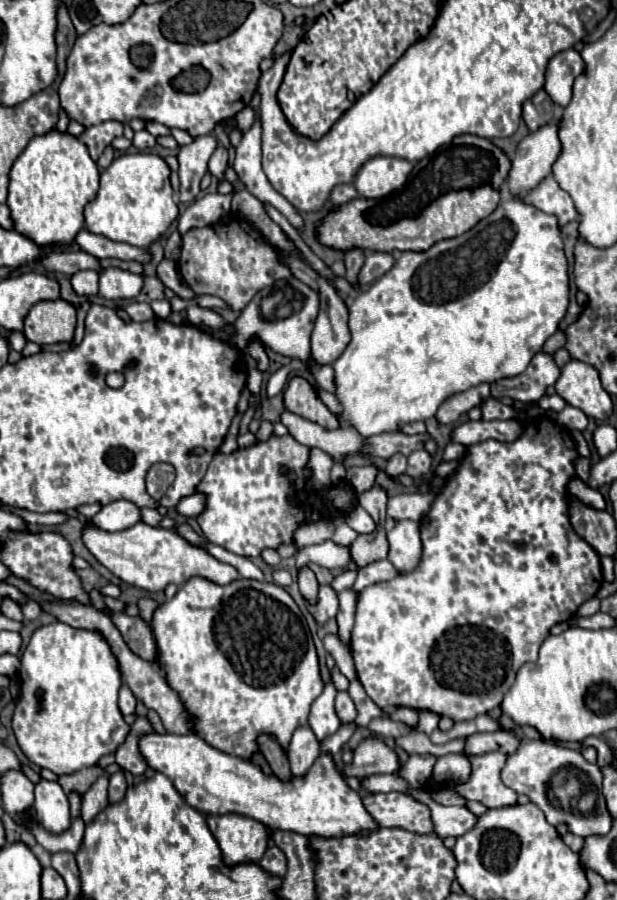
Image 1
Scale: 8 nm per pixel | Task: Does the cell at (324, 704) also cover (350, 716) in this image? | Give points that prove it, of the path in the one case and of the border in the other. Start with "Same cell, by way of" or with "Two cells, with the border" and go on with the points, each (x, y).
Two cells, with the border (339, 691), (335, 699), (335, 709), (338, 718), (340, 718), (340, 720), (343, 723)

